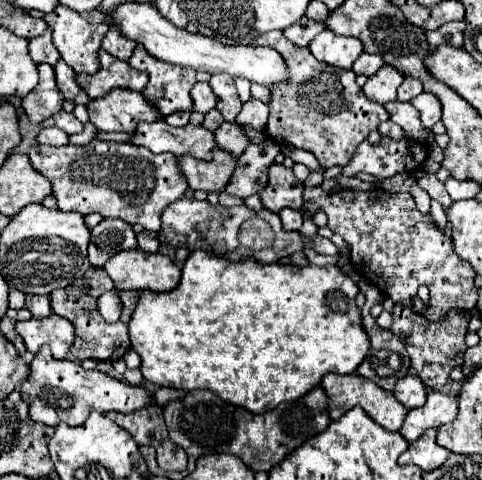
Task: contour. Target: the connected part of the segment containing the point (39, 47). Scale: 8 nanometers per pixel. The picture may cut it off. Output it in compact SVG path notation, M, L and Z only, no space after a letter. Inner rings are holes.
M46 29L42 35L28 39L28 53L30 59L40 65L40 63L48 63L48 65L56 65L56 61L60 59L58 49L52 43L52 31Z

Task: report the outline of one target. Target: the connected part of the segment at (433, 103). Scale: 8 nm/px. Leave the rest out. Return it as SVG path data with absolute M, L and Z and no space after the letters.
M422 93L416 99L412 99L410 103L418 109L420 121L426 129L432 129L432 125L442 119L442 105L434 93Z

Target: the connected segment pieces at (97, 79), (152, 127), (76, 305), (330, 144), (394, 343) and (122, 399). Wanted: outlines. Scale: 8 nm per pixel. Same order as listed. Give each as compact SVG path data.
M100 49L100 69L94 75L78 73L78 85L92 97L104 97L114 87L142 91L146 87L146 73L130 67L126 61L118 61Z
M164 119L152 123L138 123L132 139L134 145L146 147L152 153L172 153L172 155L192 155L196 159L212 159L214 133L202 125L172 127Z
M90 267L84 275L84 279L68 285L66 289L58 289L50 293L50 305L52 311L60 317L66 317L74 327L76 327L76 339L70 347L70 353L78 359L96 359L96 361L116 361L120 357L124 357L130 349L130 339L128 339L128 321L132 317L132 311L136 307L138 295L140 291L120 291L122 295L122 317L116 323L106 323L100 313L96 311L96 299L104 293L104 291L112 291L114 283L112 279L106 275L106 271L102 267Z
M270 31L254 39L254 45L276 49L282 59L286 59L290 71L290 79L274 87L268 103L270 117L266 133L274 141L312 151L318 163L328 169L332 165L346 165L368 133L388 119L388 113L380 103L366 99L364 91L356 83L354 71L342 71L314 59L308 49L290 43L282 31Z
M362 309L362 325L370 335L370 351L356 373L374 381L378 387L392 391L396 381L410 373L410 357L406 355L404 341L398 335L380 329L370 317L370 309Z
M42 347L32 363L30 363L30 375L22 383L22 401L30 405L30 417L36 423L52 425L56 427L58 423L68 423L68 425L80 425L86 421L90 411L120 411L120 413L130 413L140 407L150 405L152 395L144 387L132 387L120 379L114 379L106 373L100 371L86 371L78 361L68 361L68 359L54 359L50 355L48 347Z

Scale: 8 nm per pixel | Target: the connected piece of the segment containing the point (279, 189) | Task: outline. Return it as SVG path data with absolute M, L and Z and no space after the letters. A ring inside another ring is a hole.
M274 163L268 167L268 185L260 191L260 199L262 205L272 213L278 213L284 207L300 209L302 191L304 183L294 177L292 169Z

